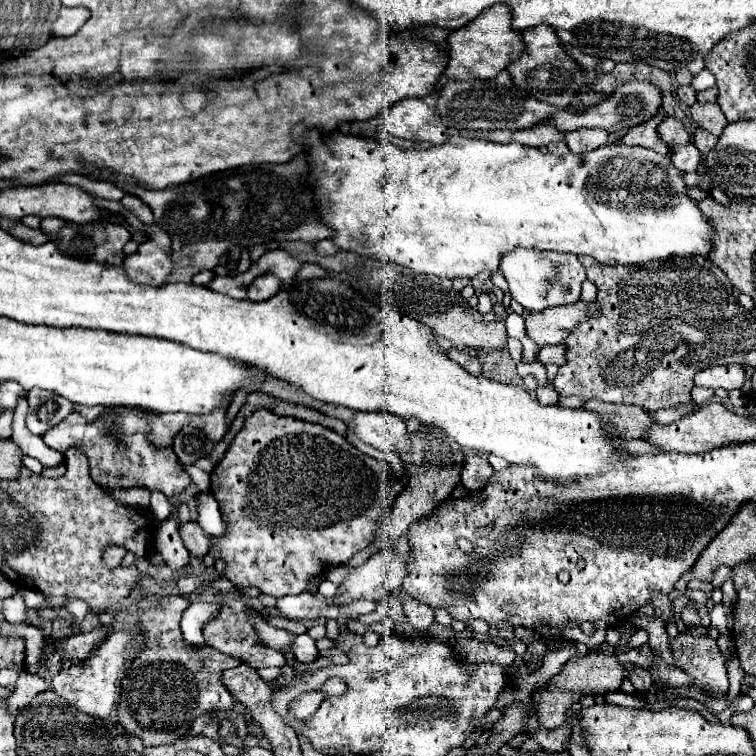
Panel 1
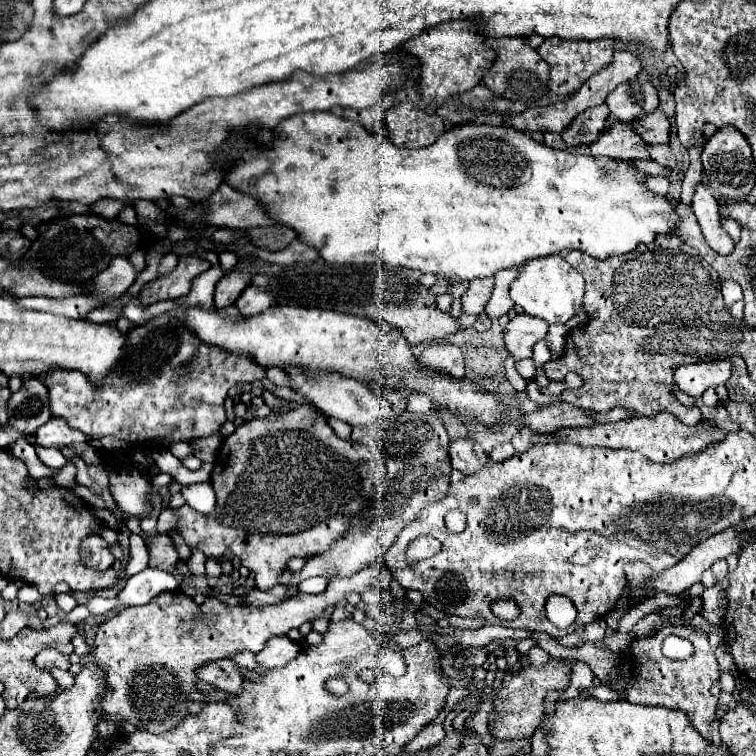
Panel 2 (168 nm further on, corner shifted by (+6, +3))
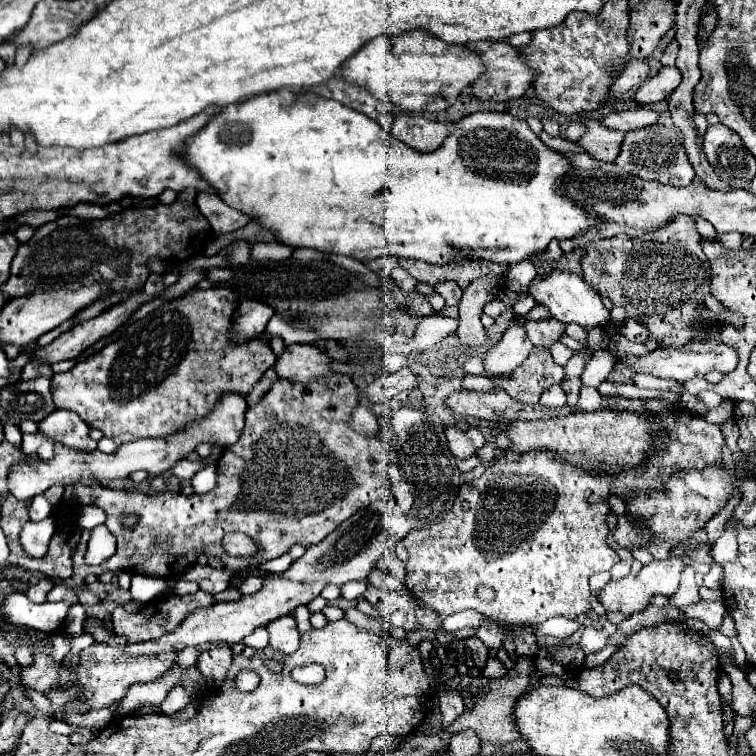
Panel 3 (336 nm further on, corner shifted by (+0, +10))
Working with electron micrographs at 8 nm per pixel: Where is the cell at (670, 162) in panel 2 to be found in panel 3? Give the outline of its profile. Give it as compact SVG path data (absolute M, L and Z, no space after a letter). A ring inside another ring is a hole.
M655 124L643 130L635 130L635 132L627 132L623 146L621 146L621 154L615 160L621 168L625 168L627 172L643 178L643 180L655 180L661 184L671 184L671 186L689 186L691 180L695 178L695 170L687 160L687 154L681 146L681 142L677 140L677 130L675 128L667 128L665 124Z

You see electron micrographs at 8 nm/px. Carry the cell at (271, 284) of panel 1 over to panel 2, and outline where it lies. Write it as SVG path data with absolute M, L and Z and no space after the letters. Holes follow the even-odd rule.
M247 287L235 305L245 317L255 317L271 307L271 297L263 287Z

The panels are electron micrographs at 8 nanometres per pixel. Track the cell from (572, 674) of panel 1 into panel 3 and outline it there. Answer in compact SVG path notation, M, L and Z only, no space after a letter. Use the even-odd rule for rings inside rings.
M519 656L517 662L507 670L503 678L473 678L473 682L467 688L461 688L461 698L465 700L465 712L457 716L457 720L447 728L447 732L457 734L467 728L475 730L483 742L493 742L493 744L505 744L505 742L515 742L521 740L521 732L517 730L515 722L515 704L517 700L531 688L537 686L537 674L535 674L535 662L531 656Z

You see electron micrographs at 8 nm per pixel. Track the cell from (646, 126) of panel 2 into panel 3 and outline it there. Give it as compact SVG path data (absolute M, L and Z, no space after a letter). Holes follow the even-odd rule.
M633 108L633 110L621 110L621 112L609 112L607 116L601 118L601 122L607 128L613 130L641 130L647 126L653 126L655 122L659 122L659 112L649 110L649 108Z

